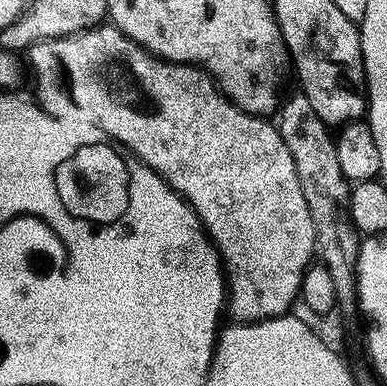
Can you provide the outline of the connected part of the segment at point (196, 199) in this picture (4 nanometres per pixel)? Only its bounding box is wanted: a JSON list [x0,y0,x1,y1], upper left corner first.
[28,26,318,324]

